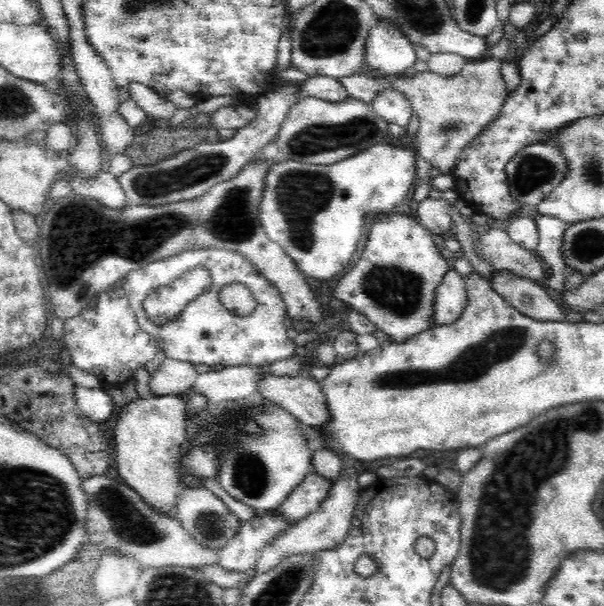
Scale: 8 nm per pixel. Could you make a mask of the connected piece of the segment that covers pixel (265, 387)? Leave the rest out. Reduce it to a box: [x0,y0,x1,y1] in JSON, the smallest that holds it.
[258,374,332,430]

